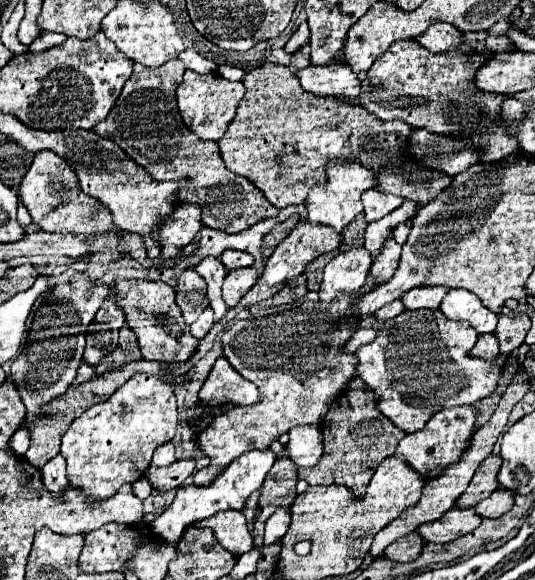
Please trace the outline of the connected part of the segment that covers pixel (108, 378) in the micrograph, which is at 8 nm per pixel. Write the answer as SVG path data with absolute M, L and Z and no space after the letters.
M137 360L137 362L123 364L123 366L119 366L119 368L113 368L113 370L105 372L105 374L101 374L101 376L95 376L93 380L83 382L83 384L79 384L79 386L71 386L67 392L63 392L63 394L55 396L53 400L49 400L49 402L41 408L41 412L37 414L37 418L35 418L31 424L27 424L27 422L21 424L21 426L27 426L27 428L29 428L29 436L31 436L31 448L29 448L29 452L25 454L25 460L27 460L29 464L33 464L35 468L41 468L41 464L47 464L53 456L59 454L59 446L61 446L63 432L71 426L71 422L73 422L75 418L79 418L79 416L81 416L87 408L91 408L93 404L107 400L119 386L123 386L131 376L135 376L135 374L139 374L139 372L155 374L155 376L159 376L161 380L169 380L169 378L171 378L171 376L167 376L167 374L161 372L161 364L153 364L153 362L149 362L149 360Z

